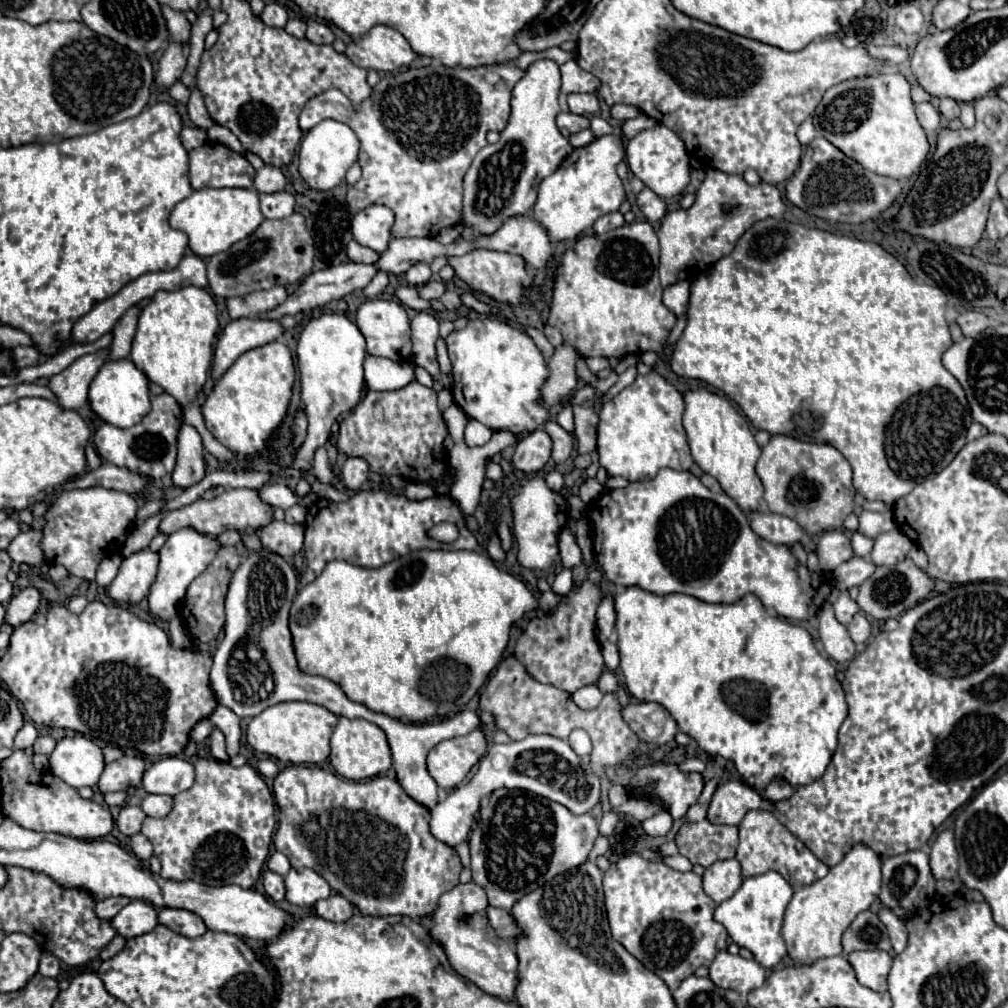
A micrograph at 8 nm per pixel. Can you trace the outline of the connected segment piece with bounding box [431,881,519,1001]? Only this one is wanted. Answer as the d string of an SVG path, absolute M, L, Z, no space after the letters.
M473 881L465 885L459 883L455 889L441 895L439 909L431 919L433 921L431 935L445 947L449 963L459 975L467 977L479 989L501 1001L515 1001L515 989L519 985L519 977L517 977L519 959L517 953L513 951L515 947L511 943L505 943L501 937L497 937L493 929L487 925L487 917L485 917L487 905L489 903L485 891L479 885L475 885Z

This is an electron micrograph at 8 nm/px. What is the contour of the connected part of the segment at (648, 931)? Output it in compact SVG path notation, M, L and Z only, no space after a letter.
M629 855L605 871L603 891L613 939L657 973L671 991L697 967L711 965L713 957L727 949L727 931L713 919L717 905L705 895L701 877L693 871L681 873L663 863Z

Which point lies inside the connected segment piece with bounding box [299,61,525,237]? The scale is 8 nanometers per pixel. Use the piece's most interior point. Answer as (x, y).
(414, 153)

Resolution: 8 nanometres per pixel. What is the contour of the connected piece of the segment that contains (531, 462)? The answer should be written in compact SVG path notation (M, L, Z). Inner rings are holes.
M533 431L519 439L513 453L513 467L523 473L535 473L543 469L543 465L551 457L551 439L545 431Z

